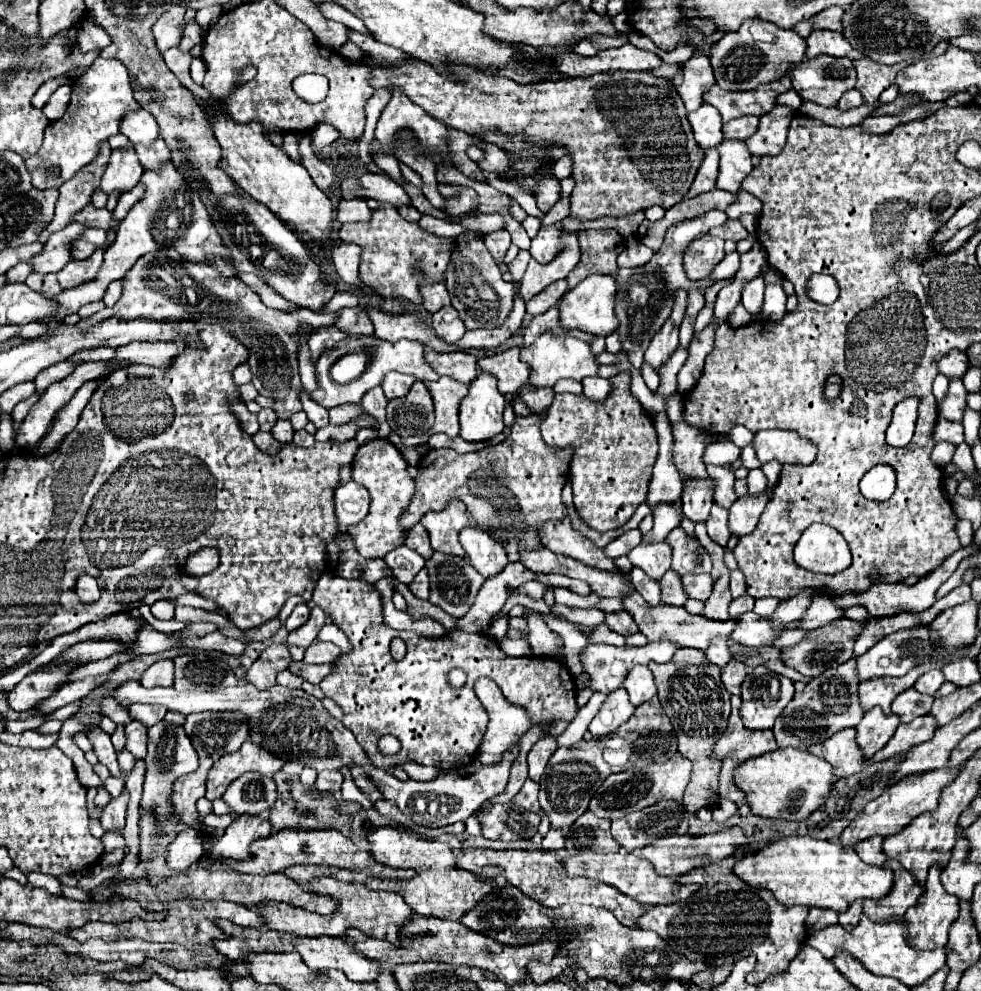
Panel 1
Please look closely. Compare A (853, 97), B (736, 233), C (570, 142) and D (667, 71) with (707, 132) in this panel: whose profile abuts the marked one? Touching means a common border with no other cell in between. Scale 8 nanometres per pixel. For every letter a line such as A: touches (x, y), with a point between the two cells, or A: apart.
A: apart
B: apart
C: touches (693, 132)
D: apart

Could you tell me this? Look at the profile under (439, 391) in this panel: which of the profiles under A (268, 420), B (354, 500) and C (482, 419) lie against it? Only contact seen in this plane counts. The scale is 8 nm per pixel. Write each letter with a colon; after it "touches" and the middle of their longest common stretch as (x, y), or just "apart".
A: apart
B: apart
C: touches (458, 409)

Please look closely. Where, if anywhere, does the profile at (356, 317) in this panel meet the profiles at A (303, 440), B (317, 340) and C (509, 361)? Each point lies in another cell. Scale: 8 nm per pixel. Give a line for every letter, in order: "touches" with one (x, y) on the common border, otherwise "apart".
A: apart
B: touches (340, 330)
C: apart

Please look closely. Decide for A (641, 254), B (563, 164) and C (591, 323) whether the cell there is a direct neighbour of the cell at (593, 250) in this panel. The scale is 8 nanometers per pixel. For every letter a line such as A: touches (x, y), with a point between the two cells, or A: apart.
A: touches (618, 256)
B: apart
C: touches (588, 276)

